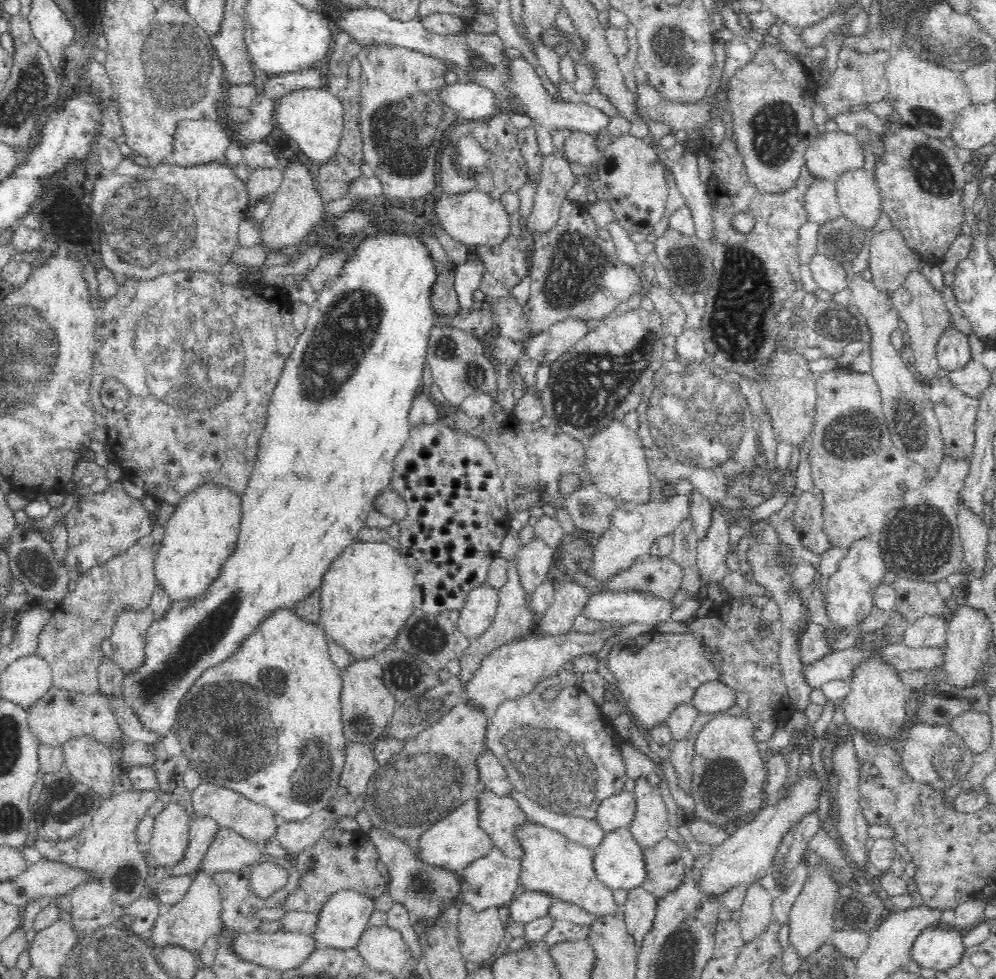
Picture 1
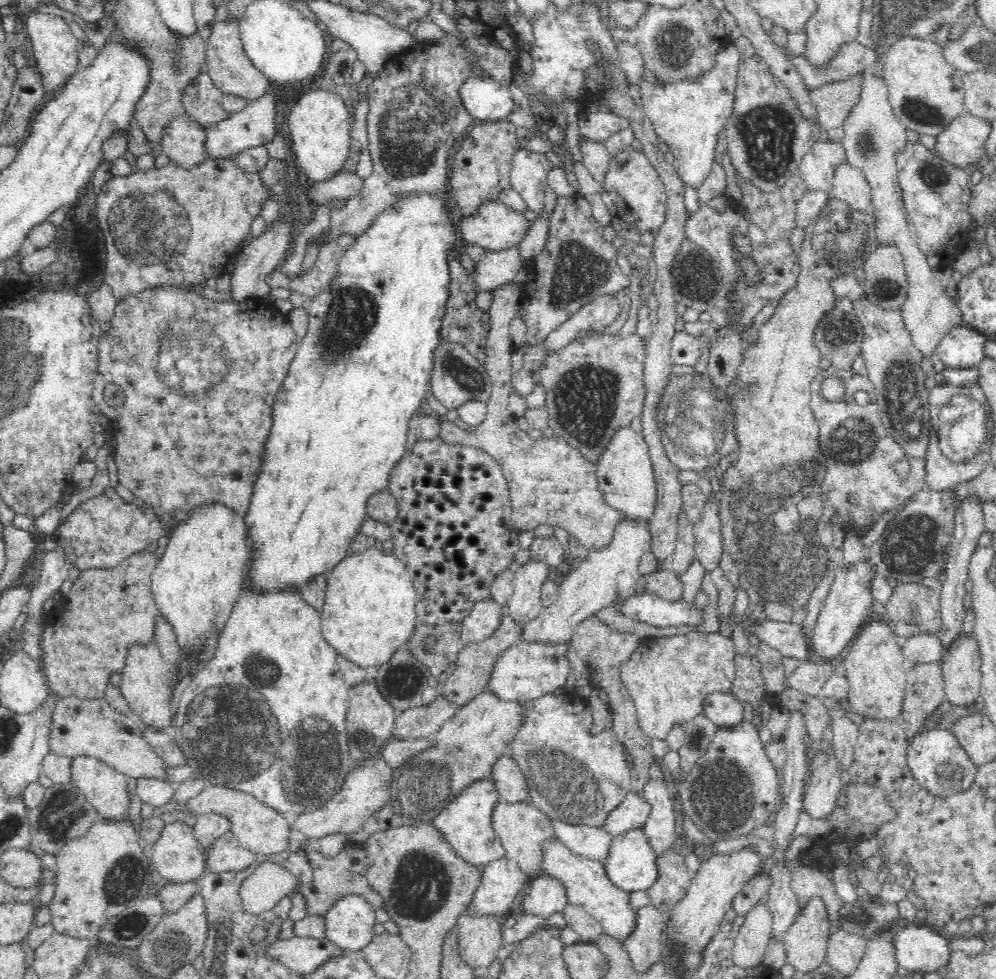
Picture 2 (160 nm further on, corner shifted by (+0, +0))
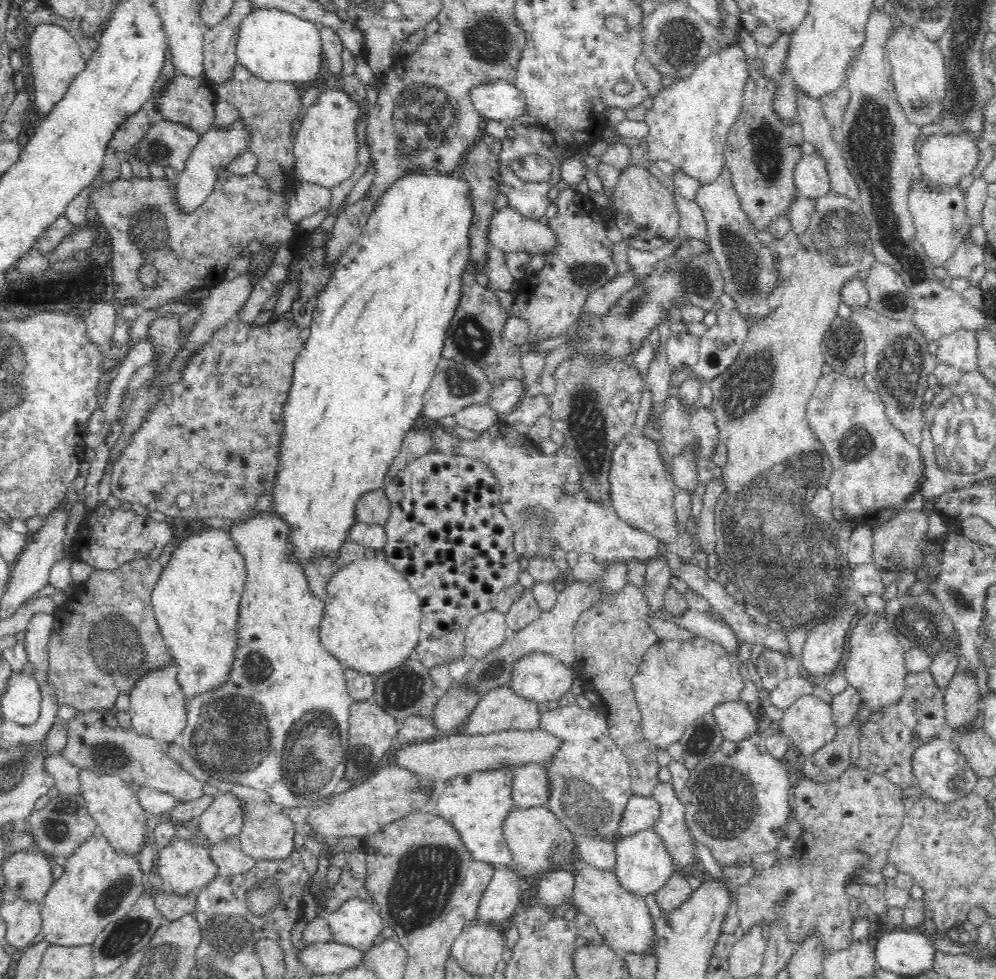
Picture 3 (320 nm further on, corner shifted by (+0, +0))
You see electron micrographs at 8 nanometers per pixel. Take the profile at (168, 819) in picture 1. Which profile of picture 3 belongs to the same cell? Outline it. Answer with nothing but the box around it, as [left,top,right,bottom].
[158,838,218,894]

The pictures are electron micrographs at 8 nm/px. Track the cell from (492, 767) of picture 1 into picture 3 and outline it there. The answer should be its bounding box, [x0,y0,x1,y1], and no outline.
[511,762,547,807]

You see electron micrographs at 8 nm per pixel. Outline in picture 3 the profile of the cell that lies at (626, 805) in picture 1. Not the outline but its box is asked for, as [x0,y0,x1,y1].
[617,793,659,836]

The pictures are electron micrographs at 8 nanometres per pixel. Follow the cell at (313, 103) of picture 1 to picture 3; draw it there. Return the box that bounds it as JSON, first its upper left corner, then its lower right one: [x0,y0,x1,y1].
[293,89,359,188]

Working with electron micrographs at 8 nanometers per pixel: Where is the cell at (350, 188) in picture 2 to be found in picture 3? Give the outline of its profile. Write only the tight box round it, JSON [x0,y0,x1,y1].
[287,179,332,224]

